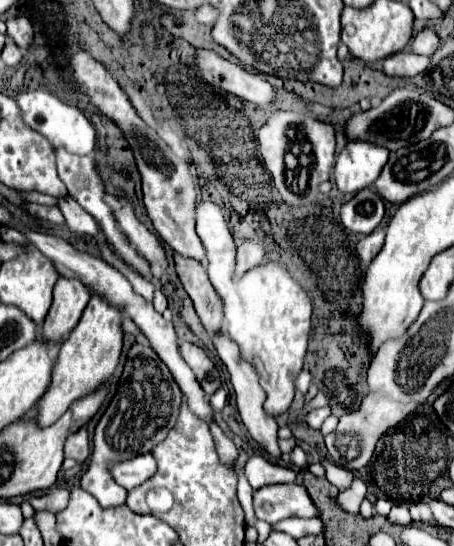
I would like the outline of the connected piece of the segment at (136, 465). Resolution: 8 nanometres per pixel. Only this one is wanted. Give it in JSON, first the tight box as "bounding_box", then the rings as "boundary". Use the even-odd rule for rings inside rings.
{"bounding_box":[111,454,157,490],"boundary":[[[141,454],[141,456],[135,456],[131,460],[115,462],[111,466],[111,474],[113,474],[115,482],[127,490],[149,480],[155,474],[155,470],[157,470],[157,464],[155,464],[151,454]]]}

